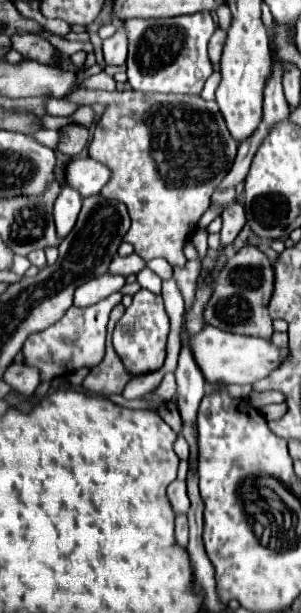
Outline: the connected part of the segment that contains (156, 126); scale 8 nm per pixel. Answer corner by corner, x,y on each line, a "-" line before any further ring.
77,89
69,97
69,101
79,105
93,103
107,105
101,121
97,123
93,141
89,145
89,157
105,163
111,169
111,179
101,189
101,195
105,195
107,199
119,199
129,209
131,229
127,231
125,241
131,243
135,247
135,253
145,261
163,257
173,267
185,265
187,259
183,255
183,247
193,235
193,229
197,229
201,215
207,211
211,203
215,187
221,183
225,173
229,173
237,153
237,143
231,139
217,103
203,101
201,97
191,95
161,95
137,91
119,91
119,95
113,95
101,89

